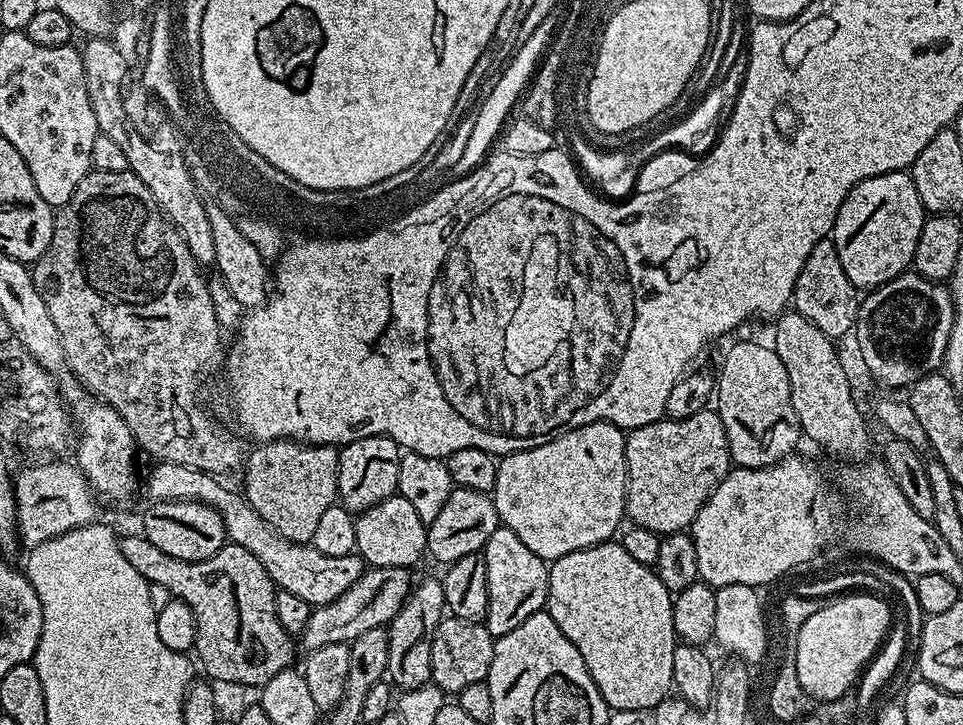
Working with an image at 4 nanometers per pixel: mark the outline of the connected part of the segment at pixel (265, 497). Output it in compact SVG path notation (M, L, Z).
M270 440L247 455L242 470L242 495L275 532L291 544L311 545L322 513L337 503L340 453L330 444L305 444L298 440Z

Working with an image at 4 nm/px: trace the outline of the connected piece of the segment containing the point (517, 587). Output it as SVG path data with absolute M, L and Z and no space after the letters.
M499 527L490 534L482 553L486 562L486 590L488 605L483 624L493 638L510 634L517 626L522 626L530 614L545 611L548 602L549 565L541 556L534 554L514 530Z

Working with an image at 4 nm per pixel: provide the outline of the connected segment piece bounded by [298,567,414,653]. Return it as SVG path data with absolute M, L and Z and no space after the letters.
M369 567L360 575L358 582L354 582L354 586L346 590L346 594L329 604L313 607L310 622L306 622L306 630L302 630L298 638L299 647L305 653L310 653L327 644L351 645L352 641L362 638L366 630L384 628L391 624L412 592L412 574L406 568Z

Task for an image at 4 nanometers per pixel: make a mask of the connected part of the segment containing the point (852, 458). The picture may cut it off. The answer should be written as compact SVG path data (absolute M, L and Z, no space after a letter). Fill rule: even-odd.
M795 310L780 313L776 324L774 347L782 366L786 366L786 378L790 378L790 398L794 414L798 414L800 431L820 448L825 448L832 456L844 460L840 462L864 462L869 459L872 436L868 424L852 397L848 385L848 372L836 353L833 337L822 334L814 322L802 318Z

